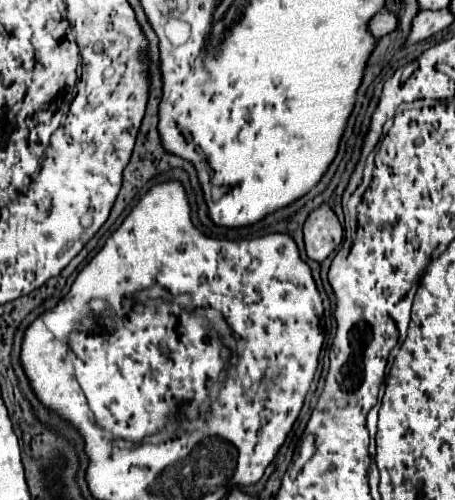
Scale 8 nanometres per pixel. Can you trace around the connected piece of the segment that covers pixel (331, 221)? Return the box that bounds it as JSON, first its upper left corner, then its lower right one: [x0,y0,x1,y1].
[304,203,342,263]

